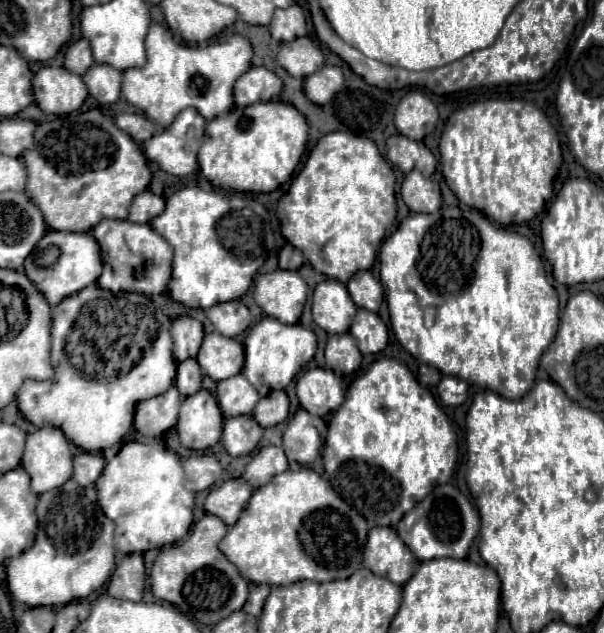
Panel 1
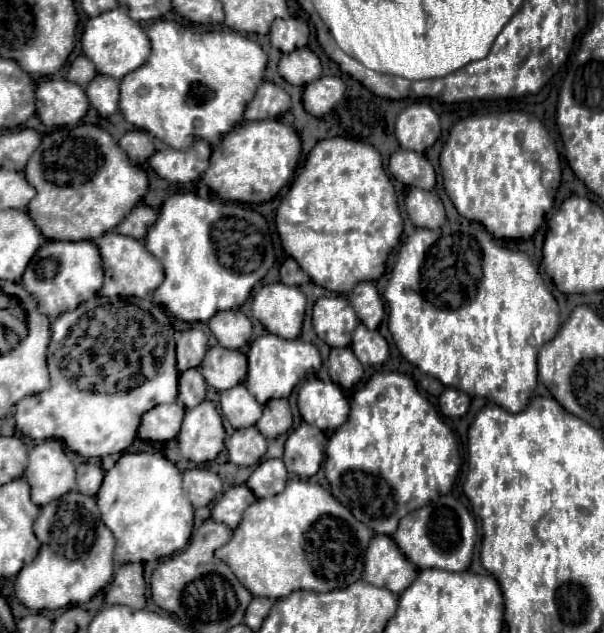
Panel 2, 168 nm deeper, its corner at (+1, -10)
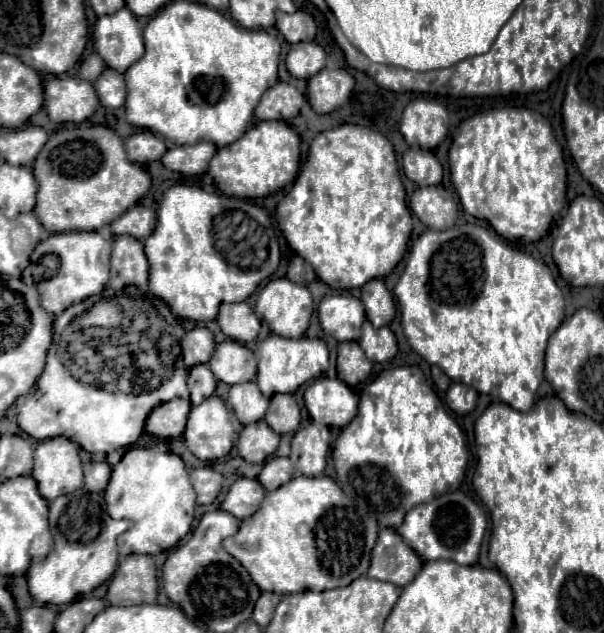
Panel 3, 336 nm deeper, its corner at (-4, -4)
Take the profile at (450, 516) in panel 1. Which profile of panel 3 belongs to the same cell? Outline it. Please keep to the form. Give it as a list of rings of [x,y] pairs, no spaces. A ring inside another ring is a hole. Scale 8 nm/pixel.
[[[452,491],[436,497],[430,503],[420,503],[412,511],[408,511],[404,523],[398,527],[398,533],[426,561],[448,559],[458,561],[460,565],[474,565],[478,563],[486,525],[486,511],[466,493]]]

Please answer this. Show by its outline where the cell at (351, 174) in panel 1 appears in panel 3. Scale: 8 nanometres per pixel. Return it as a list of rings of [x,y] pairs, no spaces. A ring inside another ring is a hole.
[[[350,123],[316,135],[294,187],[276,207],[276,221],[289,246],[308,261],[318,279],[332,289],[346,291],[362,287],[366,281],[390,275],[404,257],[412,233],[412,215],[406,207],[406,191],[392,143],[370,127]]]

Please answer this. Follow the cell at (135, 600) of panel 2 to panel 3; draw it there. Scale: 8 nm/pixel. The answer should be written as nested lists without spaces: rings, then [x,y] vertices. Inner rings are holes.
[[[128,555],[108,583],[106,599],[110,605],[156,603],[158,581],[156,565],[150,555]]]

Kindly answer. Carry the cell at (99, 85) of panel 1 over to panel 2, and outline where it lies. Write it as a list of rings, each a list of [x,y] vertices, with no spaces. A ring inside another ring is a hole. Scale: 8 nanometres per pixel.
[[[97,75],[85,89],[91,105],[101,117],[109,117],[117,111],[119,103],[119,81],[109,75]]]

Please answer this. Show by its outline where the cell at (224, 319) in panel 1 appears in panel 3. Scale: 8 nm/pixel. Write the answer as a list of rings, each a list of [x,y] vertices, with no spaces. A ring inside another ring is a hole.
[[[230,303],[222,305],[218,313],[218,325],[224,335],[240,343],[252,343],[258,337],[260,321],[248,303]]]

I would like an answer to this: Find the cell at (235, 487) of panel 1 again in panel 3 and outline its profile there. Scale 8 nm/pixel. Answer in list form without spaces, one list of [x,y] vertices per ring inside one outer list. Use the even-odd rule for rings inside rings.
[[[238,479],[222,501],[222,509],[238,519],[246,519],[260,509],[264,495],[266,491],[258,479]]]

